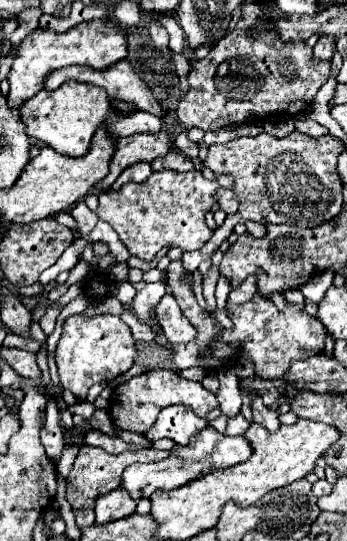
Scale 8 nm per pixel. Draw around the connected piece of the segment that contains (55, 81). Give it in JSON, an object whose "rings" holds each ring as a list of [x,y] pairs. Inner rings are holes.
{"rings":[[[124,58],[124,60],[116,62],[116,64],[112,64],[112,66],[106,68],[106,70],[94,70],[94,68],[90,68],[90,66],[68,66],[68,68],[60,68],[60,70],[56,70],[56,72],[52,72],[52,74],[48,76],[44,88],[46,88],[46,90],[56,90],[56,88],[58,88],[62,82],[66,82],[66,80],[78,80],[78,82],[86,82],[86,84],[100,86],[100,88],[104,88],[104,90],[108,92],[108,96],[110,96],[112,100],[124,100],[124,102],[128,102],[128,104],[134,104],[138,110],[150,112],[150,114],[160,116],[160,118],[166,116],[166,112],[160,108],[160,102],[156,100],[154,92],[152,92],[152,90],[148,88],[148,84],[138,76],[134,64],[132,64],[128,58]]]}

